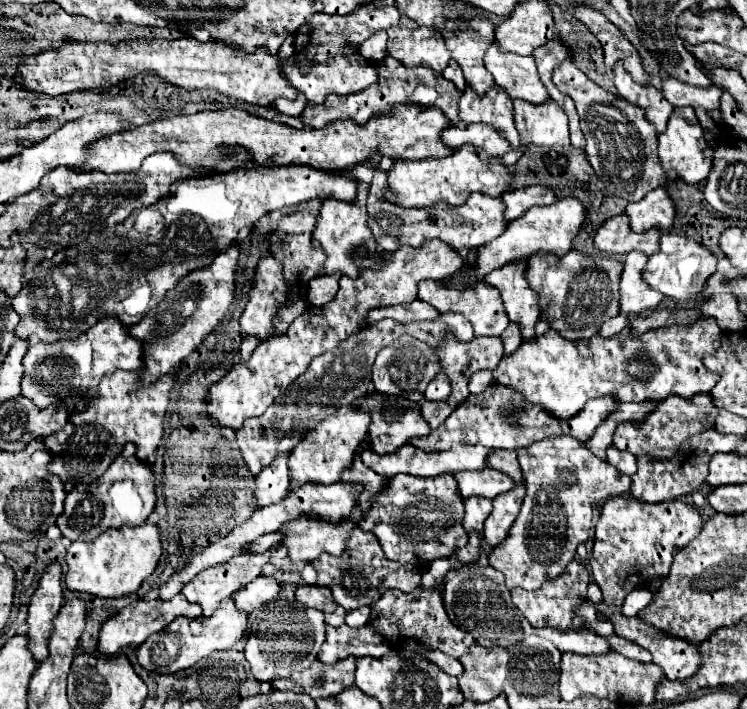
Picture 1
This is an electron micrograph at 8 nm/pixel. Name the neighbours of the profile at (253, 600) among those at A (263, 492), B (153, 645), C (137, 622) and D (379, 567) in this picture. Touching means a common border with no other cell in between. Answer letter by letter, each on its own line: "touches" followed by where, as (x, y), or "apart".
A: apart
B: touches (239, 607)
C: apart
D: apart

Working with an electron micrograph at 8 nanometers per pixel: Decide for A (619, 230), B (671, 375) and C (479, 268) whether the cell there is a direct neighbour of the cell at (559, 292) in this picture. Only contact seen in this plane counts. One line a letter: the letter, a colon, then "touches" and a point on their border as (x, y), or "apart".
A: touches (610, 254)
B: touches (569, 339)
C: touches (550, 253)

